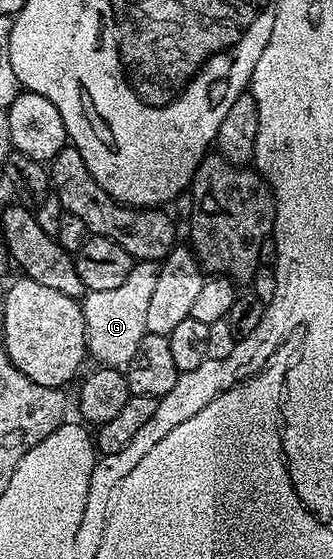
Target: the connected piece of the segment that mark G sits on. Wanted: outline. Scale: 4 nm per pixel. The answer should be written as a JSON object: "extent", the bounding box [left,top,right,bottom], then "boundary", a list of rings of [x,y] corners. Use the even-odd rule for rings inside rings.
{"extent":[80,262,160,369],"boundary":[[[134,262],[131,273],[127,273],[127,281],[123,281],[123,285],[119,285],[116,289],[99,289],[98,291],[88,292],[80,300],[83,321],[85,322],[85,349],[90,360],[98,359],[96,362],[100,366],[118,369],[124,369],[131,361],[131,356],[134,355],[135,348],[139,346],[139,341],[147,333],[147,309],[151,302],[155,284],[159,282],[160,272],[160,262]]]}

